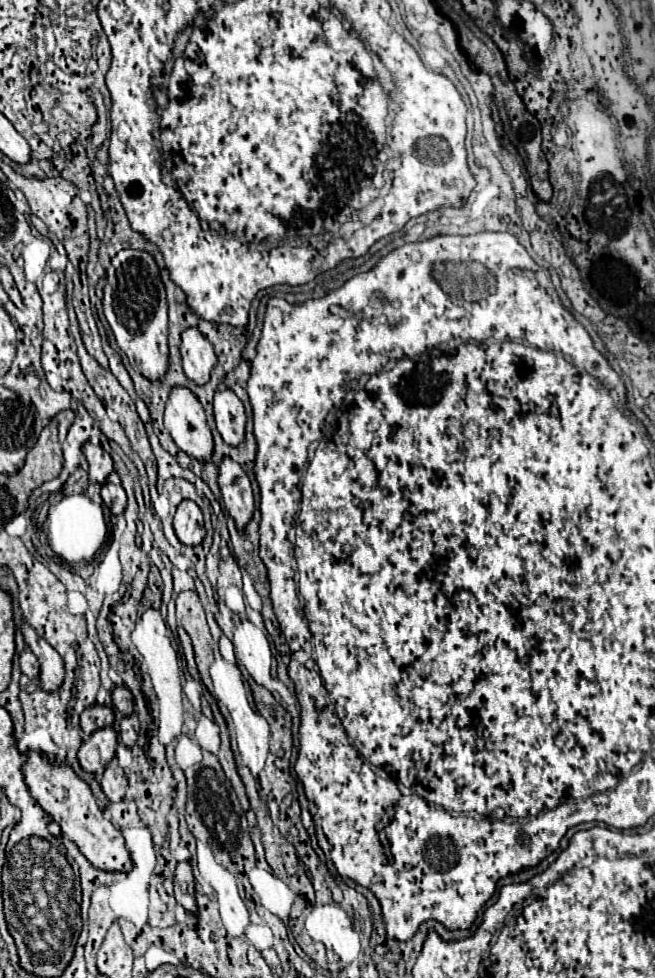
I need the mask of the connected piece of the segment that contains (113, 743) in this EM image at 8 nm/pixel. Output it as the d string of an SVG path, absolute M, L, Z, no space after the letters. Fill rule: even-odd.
M104 726L84 740L84 744L78 750L78 762L86 772L102 774L104 768L114 758L116 746L118 746L116 730L112 726Z

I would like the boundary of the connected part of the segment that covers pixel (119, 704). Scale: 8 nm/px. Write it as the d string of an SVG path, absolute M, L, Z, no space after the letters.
M116 686L116 688L112 690L112 702L114 702L114 706L116 706L124 716L132 714L134 698L132 698L132 694L130 694L130 690L128 690L126 686Z

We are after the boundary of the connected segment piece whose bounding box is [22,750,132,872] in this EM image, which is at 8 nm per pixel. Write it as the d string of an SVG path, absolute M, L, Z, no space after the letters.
M28 750L26 758L28 760L22 766L26 786L38 806L60 824L62 834L70 838L80 848L80 852L100 870L132 870L132 860L124 846L124 838L120 830L104 816L104 810L98 808L90 786L80 776L76 776L76 772L66 762L56 764L34 750Z

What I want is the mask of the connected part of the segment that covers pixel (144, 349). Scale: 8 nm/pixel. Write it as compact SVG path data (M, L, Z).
M142 250L118 252L108 268L104 286L104 316L116 336L120 350L126 352L130 366L146 380L160 384L168 372L168 306L158 266Z

